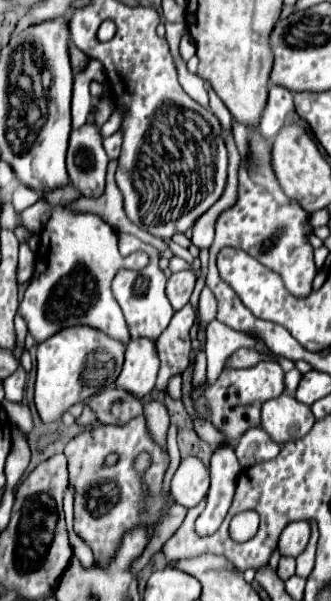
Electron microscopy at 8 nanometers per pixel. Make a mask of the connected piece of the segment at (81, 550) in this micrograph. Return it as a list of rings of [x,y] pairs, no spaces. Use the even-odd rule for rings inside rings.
[[[68,525],[68,533],[70,533],[70,545],[72,545],[73,554],[77,559],[80,559],[80,563],[84,567],[90,567],[94,563],[94,557],[92,557],[92,549],[84,543],[84,539],[80,539],[74,531],[72,525]]]

